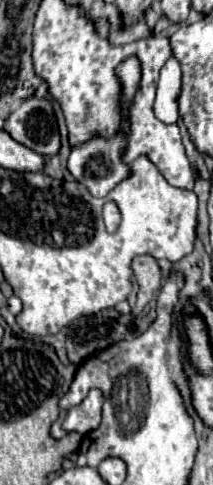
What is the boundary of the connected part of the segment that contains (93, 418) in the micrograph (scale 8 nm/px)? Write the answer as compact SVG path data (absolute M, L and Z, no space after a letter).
M93 388L79 406L73 406L67 412L63 430L67 430L67 432L75 430L79 434L87 434L87 432L95 430L101 424L101 408L103 408L103 394L101 394L101 390Z

